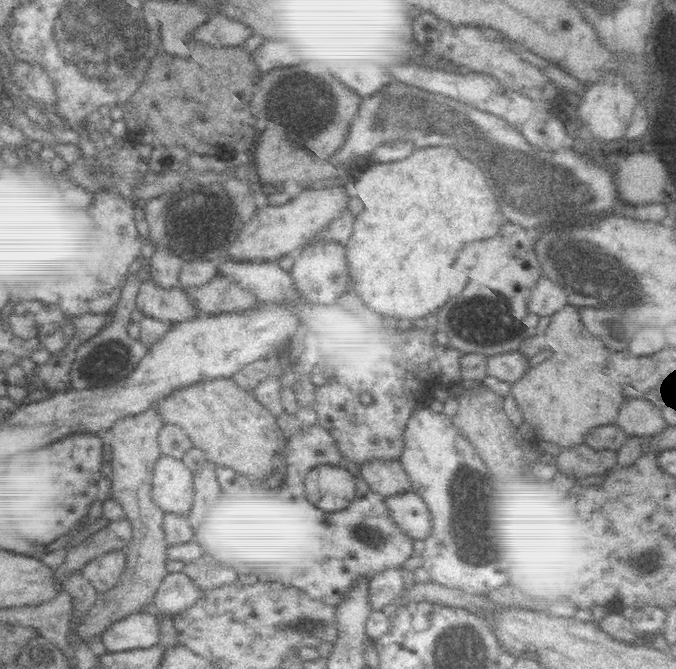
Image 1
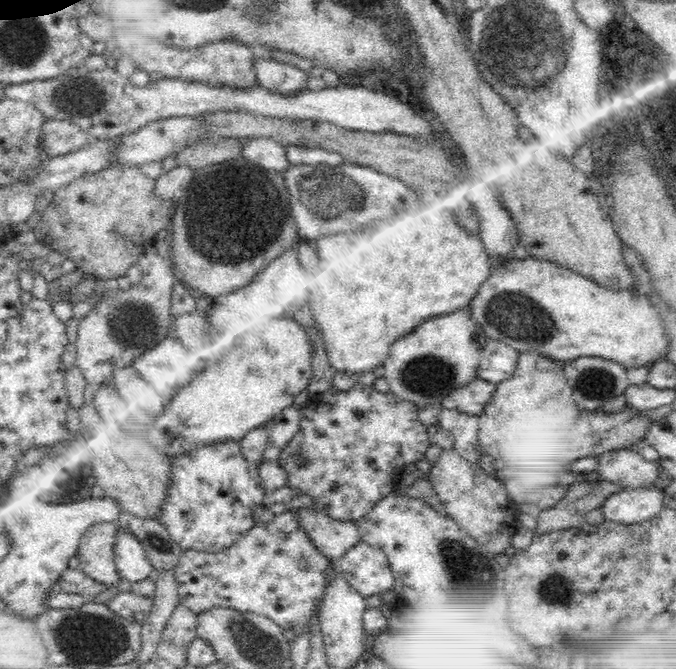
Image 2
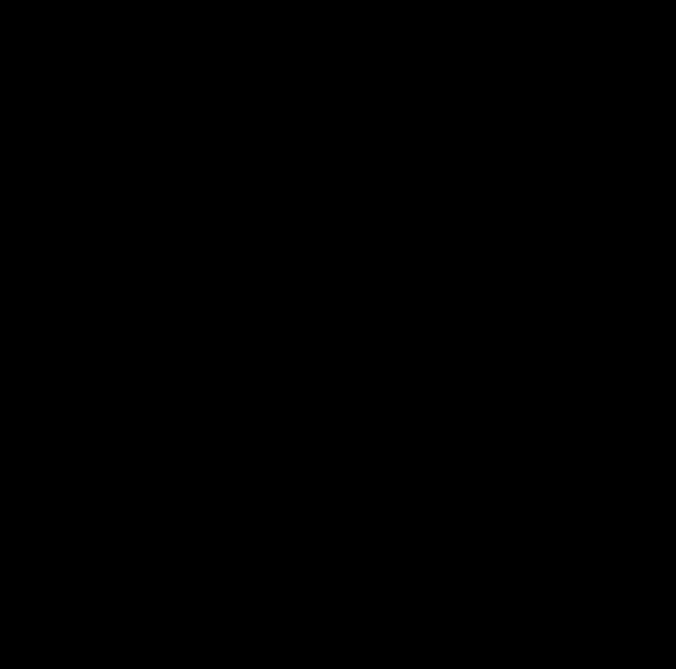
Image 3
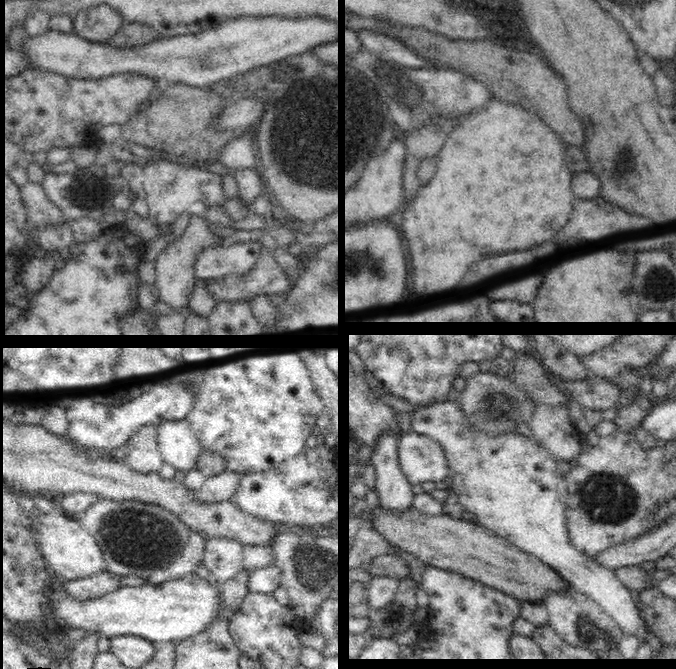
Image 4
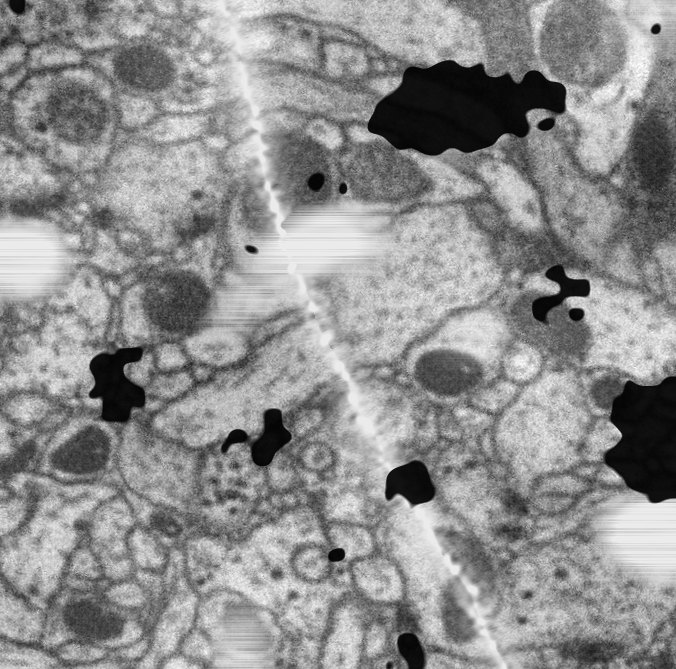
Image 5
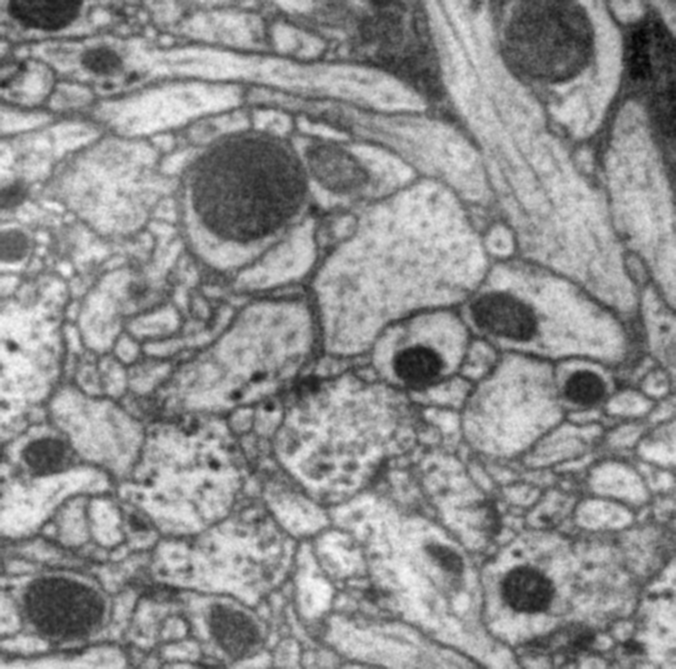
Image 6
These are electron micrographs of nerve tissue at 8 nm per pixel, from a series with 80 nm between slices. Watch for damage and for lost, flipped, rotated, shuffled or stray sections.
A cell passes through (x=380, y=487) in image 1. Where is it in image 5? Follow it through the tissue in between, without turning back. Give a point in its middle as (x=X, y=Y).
(x=352, y=542)

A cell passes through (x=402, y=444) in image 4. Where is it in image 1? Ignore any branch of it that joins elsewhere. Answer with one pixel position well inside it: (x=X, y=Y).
(x=407, y=509)

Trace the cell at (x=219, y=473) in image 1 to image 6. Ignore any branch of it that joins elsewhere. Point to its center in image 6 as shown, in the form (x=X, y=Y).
(x=245, y=556)

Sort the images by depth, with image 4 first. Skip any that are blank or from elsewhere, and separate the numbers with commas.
4, 6, 2, 5, 1

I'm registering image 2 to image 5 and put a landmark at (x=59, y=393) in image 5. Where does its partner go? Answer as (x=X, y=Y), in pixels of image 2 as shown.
(x=24, y=426)

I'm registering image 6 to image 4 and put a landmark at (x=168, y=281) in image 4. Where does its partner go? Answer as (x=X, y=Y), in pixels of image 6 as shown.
(x=88, y=337)

